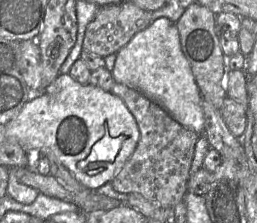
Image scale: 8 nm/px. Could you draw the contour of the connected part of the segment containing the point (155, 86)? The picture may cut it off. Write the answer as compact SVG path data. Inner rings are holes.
M160 17L136 33L116 53L112 76L115 82L135 89L155 102L182 126L203 135L202 95L189 62L182 52L176 24L170 19Z

